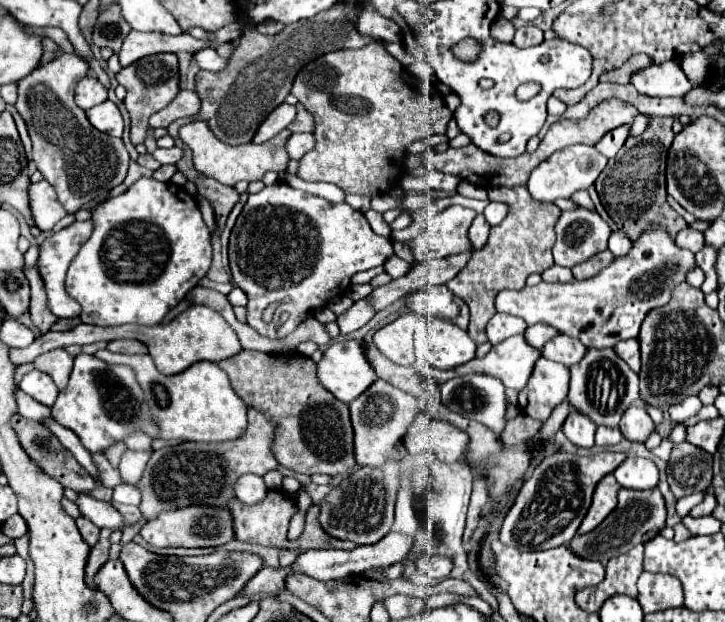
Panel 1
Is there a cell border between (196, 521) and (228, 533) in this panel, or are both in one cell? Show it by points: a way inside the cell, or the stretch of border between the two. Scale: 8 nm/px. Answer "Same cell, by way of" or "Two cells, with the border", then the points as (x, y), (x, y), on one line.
Same cell, by way of (209, 530)

